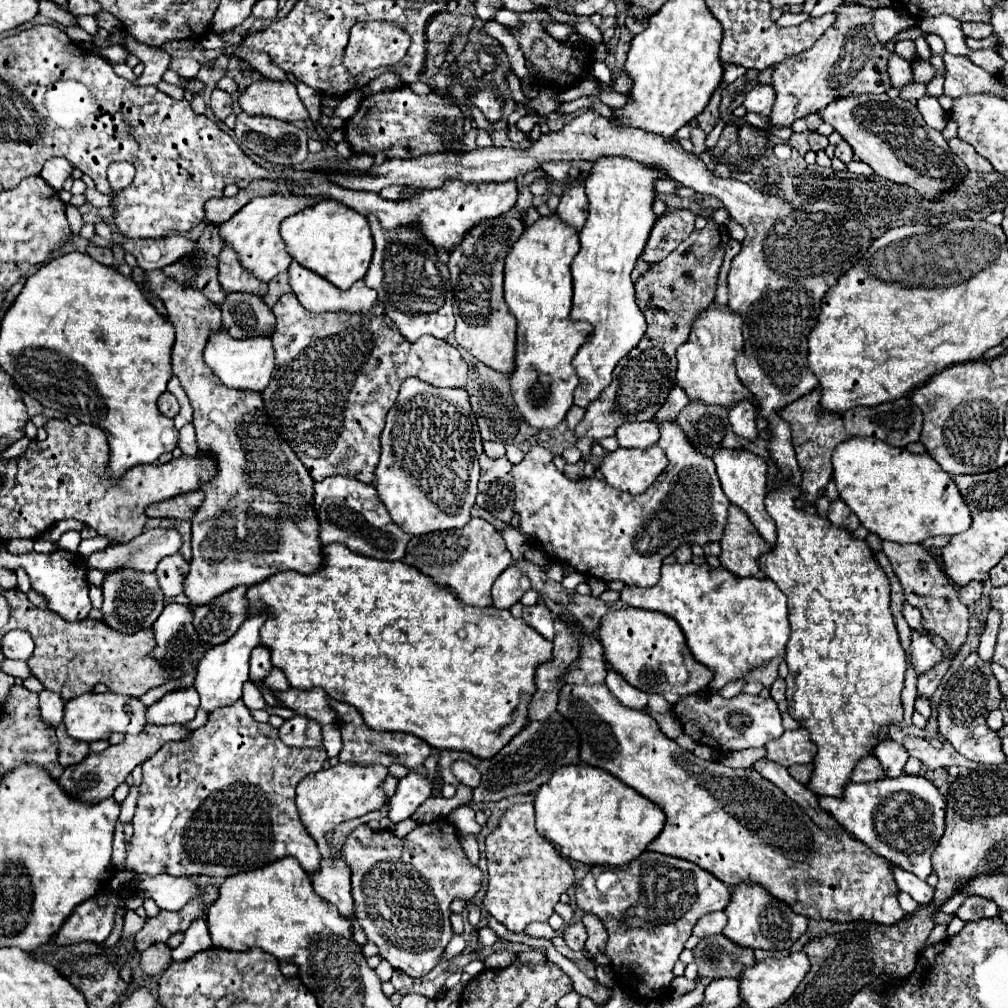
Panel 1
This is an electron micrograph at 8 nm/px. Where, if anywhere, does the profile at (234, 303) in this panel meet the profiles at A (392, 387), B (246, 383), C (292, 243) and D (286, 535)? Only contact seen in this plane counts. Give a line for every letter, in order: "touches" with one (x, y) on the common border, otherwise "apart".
A: touches (275, 321)
B: touches (244, 337)
C: apart
D: touches (221, 316)

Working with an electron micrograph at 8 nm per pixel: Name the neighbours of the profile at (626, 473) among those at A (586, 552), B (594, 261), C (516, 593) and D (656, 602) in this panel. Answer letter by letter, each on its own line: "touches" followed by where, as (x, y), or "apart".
A: touches (650, 485)
B: apart
C: apart
D: apart

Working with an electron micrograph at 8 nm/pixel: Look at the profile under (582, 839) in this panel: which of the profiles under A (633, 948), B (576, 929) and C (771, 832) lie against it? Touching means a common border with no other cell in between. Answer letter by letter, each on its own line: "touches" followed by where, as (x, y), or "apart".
A: touches (620, 865)
B: apart
C: touches (635, 791)

